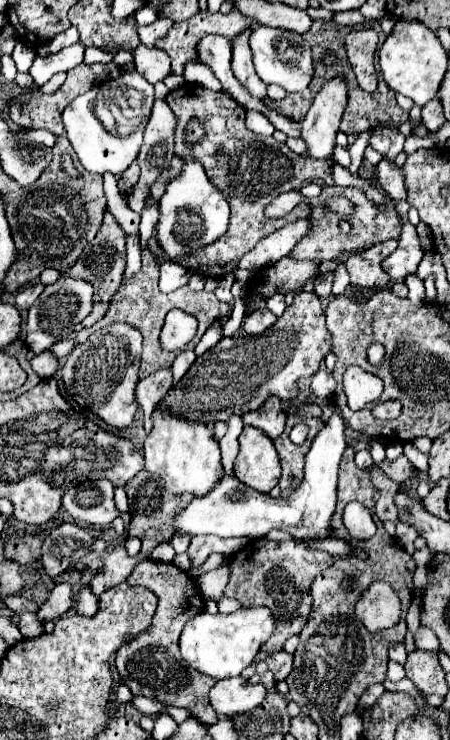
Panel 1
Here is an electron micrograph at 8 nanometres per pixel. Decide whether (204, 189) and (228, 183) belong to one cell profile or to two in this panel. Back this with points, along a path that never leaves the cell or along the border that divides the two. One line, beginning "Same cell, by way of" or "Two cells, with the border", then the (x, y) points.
Two cells, with the border (183, 161), (193, 160), (200, 163), (205, 168), (211, 183), (216, 185), (225, 194), (229, 202), (231, 208), (229, 228), (224, 237), (213, 243)

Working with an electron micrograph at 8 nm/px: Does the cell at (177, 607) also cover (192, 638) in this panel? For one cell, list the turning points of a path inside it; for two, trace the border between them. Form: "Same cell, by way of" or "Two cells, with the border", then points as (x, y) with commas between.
Two cells, with the border (202, 613), (198, 613), (193, 620), (188, 622), (188, 625), (185, 625), (184, 633), (181, 633), (179, 641), (181, 654)

